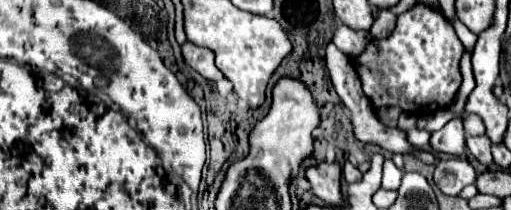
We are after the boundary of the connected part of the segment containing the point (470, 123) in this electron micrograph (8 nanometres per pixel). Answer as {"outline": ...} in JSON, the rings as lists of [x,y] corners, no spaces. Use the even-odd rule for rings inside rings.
{"outline":[[[468,114],[464,121],[464,129],[466,136],[477,136],[485,134],[485,126],[479,116],[476,114]]]}

